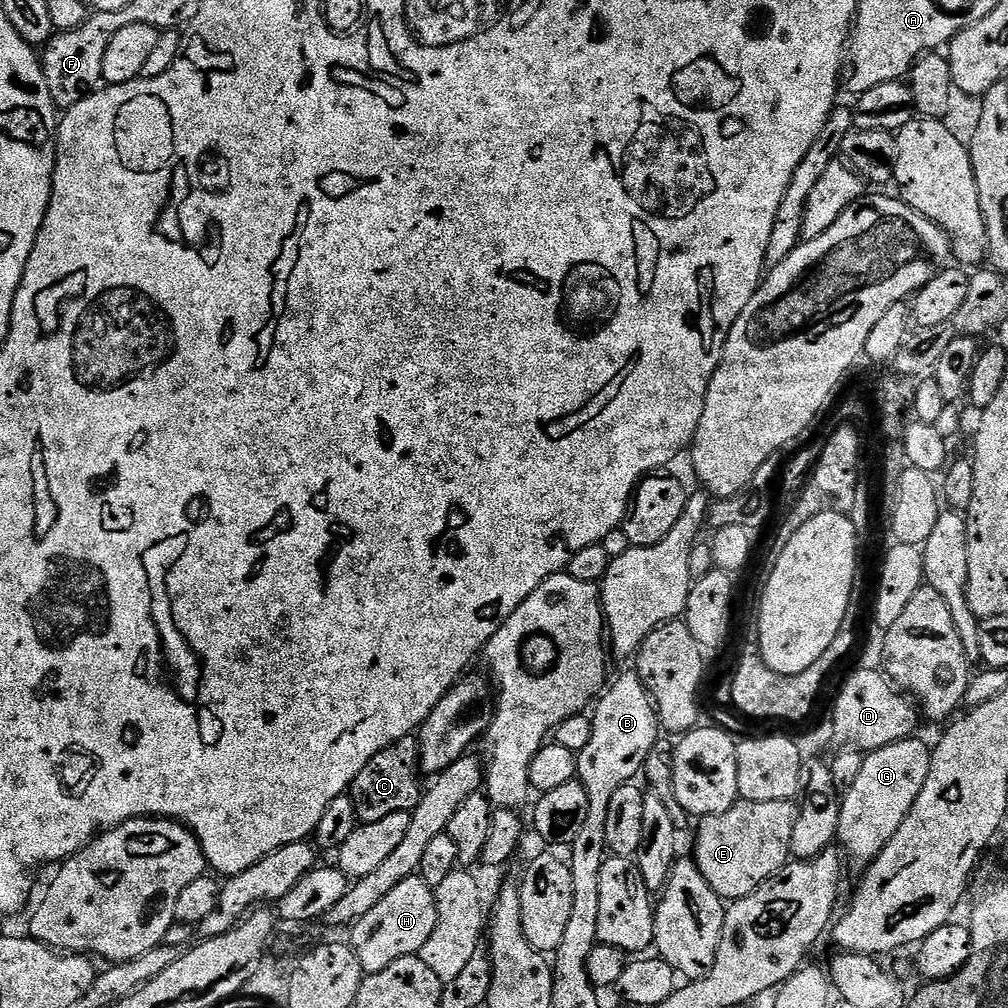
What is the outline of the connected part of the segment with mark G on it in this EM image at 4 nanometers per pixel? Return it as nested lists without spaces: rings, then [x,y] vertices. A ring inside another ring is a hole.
[[[917,738],[899,740],[890,746],[882,746],[876,752],[869,752],[862,762],[862,770],[858,779],[848,785],[840,801],[840,817],[838,818],[838,830],[836,840],[846,857],[847,863],[859,870],[867,869],[878,858],[878,854],[898,834],[898,826],[906,822],[906,814],[914,806],[918,794],[922,794],[922,786],[926,786],[926,774],[930,774],[930,762],[932,761],[932,748],[924,745]]]

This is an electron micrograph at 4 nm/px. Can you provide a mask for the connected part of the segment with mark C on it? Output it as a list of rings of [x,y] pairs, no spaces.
[[[415,735],[402,738],[386,750],[374,754],[366,766],[362,766],[362,774],[354,778],[350,795],[354,802],[354,810],[359,823],[378,822],[378,818],[387,818],[395,812],[413,812],[422,795],[422,773],[420,771],[420,742]]]

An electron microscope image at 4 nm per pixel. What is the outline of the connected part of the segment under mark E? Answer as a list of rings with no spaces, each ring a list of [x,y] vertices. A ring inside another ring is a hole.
[[[740,800],[730,810],[726,810],[726,814],[706,816],[699,821],[700,829],[696,832],[696,853],[694,853],[694,859],[698,870],[702,874],[702,878],[706,878],[706,882],[710,882],[710,886],[719,894],[721,900],[731,902],[746,898],[751,892],[758,890],[758,886],[762,886],[771,876],[777,876],[789,864],[790,857],[792,856],[790,838],[794,834],[794,822],[796,821],[797,811],[797,805],[791,800],[787,800],[786,802],[746,802],[745,800]]]

